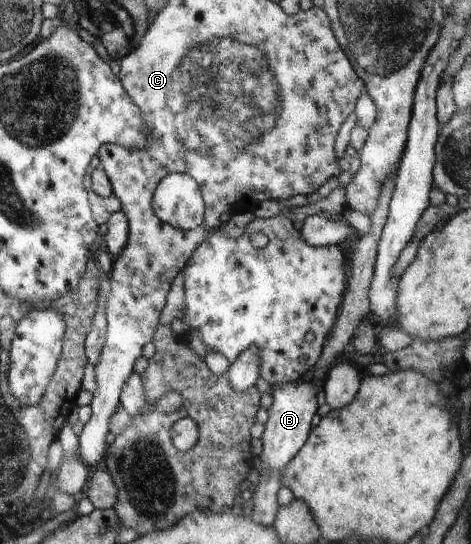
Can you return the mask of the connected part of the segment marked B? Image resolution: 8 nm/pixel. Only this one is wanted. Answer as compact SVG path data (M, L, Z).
M280 383L272 385L272 397L274 403L268 409L268 422L262 435L262 455L259 456L261 468L259 470L259 483L252 495L253 508L252 521L264 527L273 525L274 517L278 512L278 489L280 489L280 475L282 468L296 457L310 438L310 421L316 415L318 403L316 403L316 385L314 383Z

